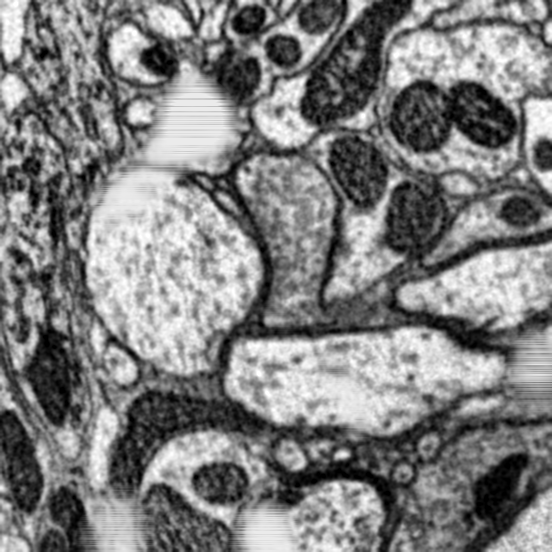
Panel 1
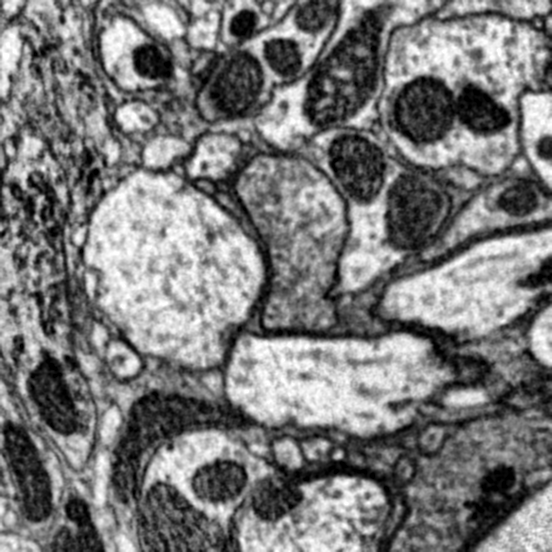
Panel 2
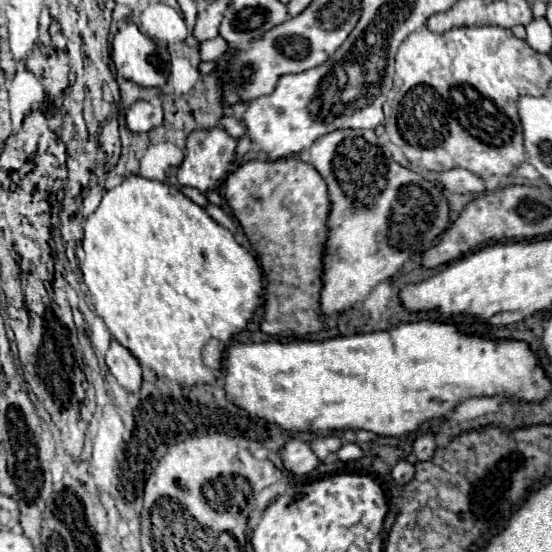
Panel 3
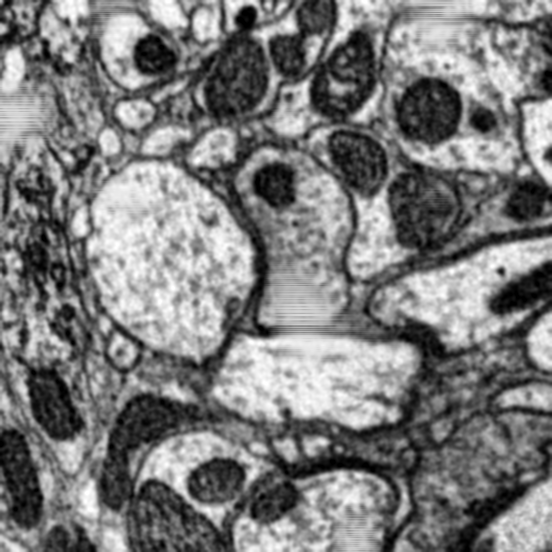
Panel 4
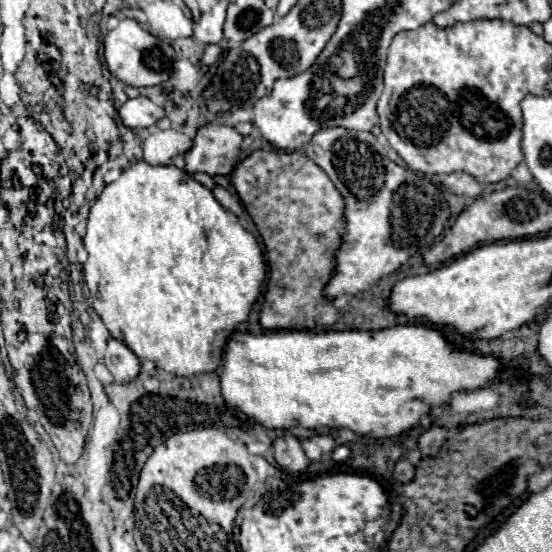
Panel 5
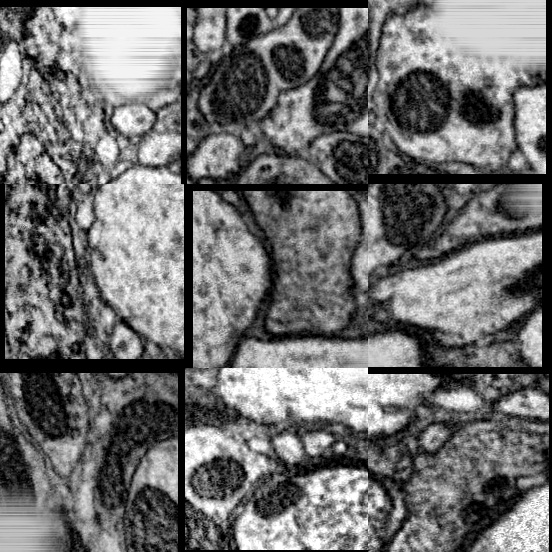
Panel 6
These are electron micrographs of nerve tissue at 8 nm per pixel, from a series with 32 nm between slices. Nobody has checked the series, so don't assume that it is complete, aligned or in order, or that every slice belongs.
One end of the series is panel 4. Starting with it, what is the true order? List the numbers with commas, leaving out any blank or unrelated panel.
4, 6, 2, 5, 1, 3

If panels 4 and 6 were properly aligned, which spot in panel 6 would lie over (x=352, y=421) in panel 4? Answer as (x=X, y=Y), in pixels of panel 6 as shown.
(x=352, y=418)

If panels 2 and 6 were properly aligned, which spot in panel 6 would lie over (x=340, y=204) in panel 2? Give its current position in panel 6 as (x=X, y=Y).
(x=350, y=207)

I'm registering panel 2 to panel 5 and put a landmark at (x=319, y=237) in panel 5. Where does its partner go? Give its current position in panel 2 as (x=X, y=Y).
(x=318, y=242)

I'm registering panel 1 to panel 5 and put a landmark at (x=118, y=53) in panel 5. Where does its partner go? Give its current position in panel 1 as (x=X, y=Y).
(x=118, y=53)

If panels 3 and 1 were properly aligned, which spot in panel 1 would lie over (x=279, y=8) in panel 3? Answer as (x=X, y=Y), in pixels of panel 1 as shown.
(x=272, y=11)

